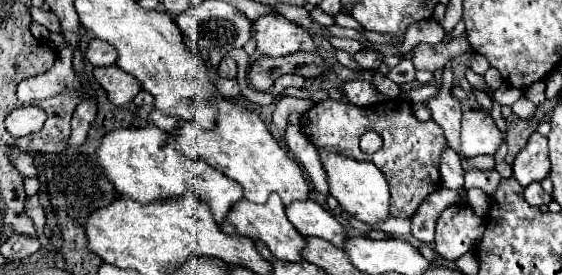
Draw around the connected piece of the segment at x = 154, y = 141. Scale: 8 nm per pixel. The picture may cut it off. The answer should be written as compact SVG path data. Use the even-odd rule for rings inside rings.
M154 125L140 129L114 129L102 135L96 149L96 159L106 173L106 179L116 187L118 195L146 203L190 193L210 207L216 223L222 223L228 209L244 195L242 187L238 187L234 179L228 179L202 159L190 159L182 155L174 145L174 137L166 135Z

